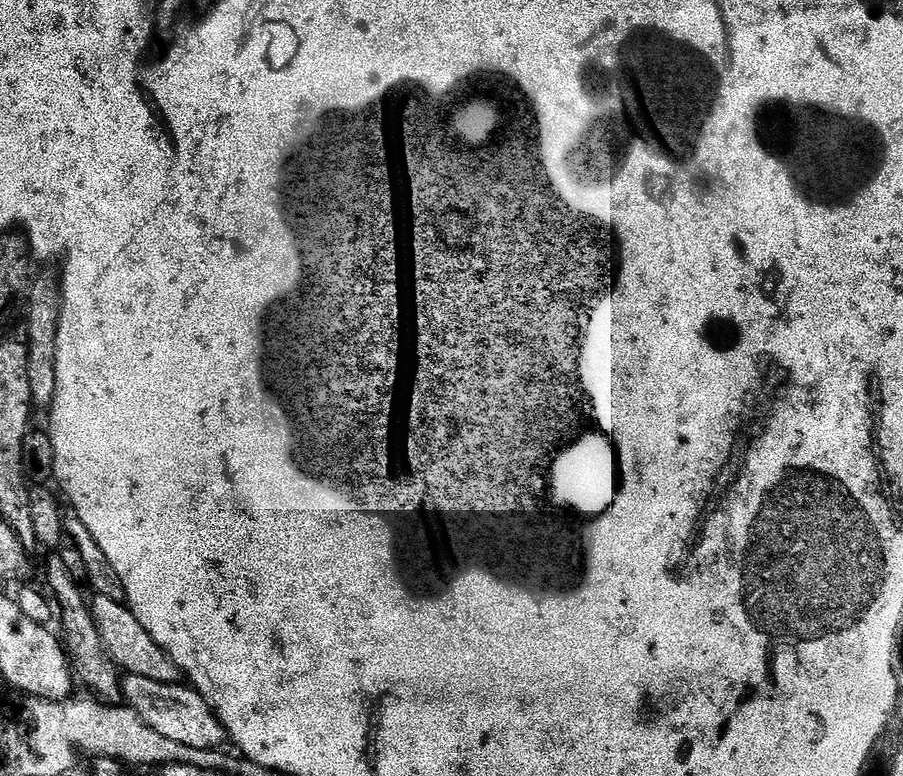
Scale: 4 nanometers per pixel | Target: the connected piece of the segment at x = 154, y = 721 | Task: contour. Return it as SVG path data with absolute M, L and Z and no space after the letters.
M129 675L126 680L125 684L123 681L122 692L124 688L127 707L133 708L149 728L162 734L162 738L170 738L181 748L197 750L212 750L219 745L216 743L220 740L220 732L222 736L222 725L209 701L205 697L204 701L195 687L183 688L180 682L161 684L148 677L134 675Z

